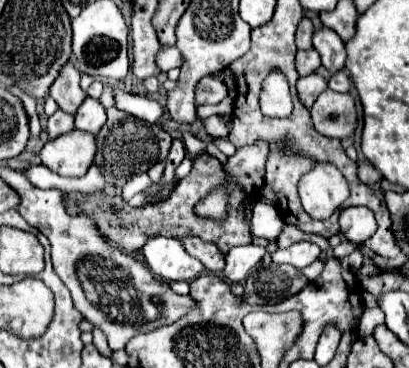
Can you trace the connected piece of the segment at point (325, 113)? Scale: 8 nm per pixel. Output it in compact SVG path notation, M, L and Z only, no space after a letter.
M325 89L315 105L311 107L311 117L315 113L315 129L325 137L349 137L357 129L355 101L349 93L335 93Z

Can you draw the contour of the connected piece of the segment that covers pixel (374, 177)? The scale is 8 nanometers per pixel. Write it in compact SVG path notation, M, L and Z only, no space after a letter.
M369 163L357 167L357 177L359 177L363 183L367 183L367 185L375 185L375 183L381 181L381 173L379 173L373 165L369 165Z

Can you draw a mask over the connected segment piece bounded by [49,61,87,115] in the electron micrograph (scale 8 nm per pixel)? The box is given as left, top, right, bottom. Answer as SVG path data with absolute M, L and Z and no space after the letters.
M69 61L63 69L61 69L61 73L59 73L59 77L57 77L57 81L51 85L51 91L49 91L49 95L57 101L57 105L59 105L59 109L63 109L63 111L67 111L67 113L71 113L71 115L75 115L77 113L77 109L79 109L79 105L85 101L85 91L81 89L81 85L79 85L79 77L81 77L81 73L75 69L75 65Z

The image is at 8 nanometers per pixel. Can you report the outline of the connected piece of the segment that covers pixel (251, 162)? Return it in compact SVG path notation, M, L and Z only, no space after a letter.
M257 141L249 147L237 149L237 153L227 161L225 171L229 171L247 191L247 197L257 197L259 187L265 181L265 159L269 152L269 143Z

